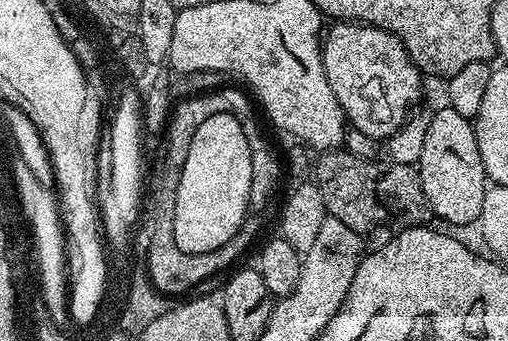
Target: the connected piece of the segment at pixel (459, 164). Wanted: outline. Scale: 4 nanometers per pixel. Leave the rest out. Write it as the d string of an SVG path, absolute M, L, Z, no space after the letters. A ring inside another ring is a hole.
M442 107L435 114L430 114L425 131L425 147L421 147L421 155L417 162L419 186L425 191L425 199L432 214L451 225L474 226L481 215L481 203L489 188L487 172L481 163L481 155L477 151L474 124L465 115L457 115L450 107Z

